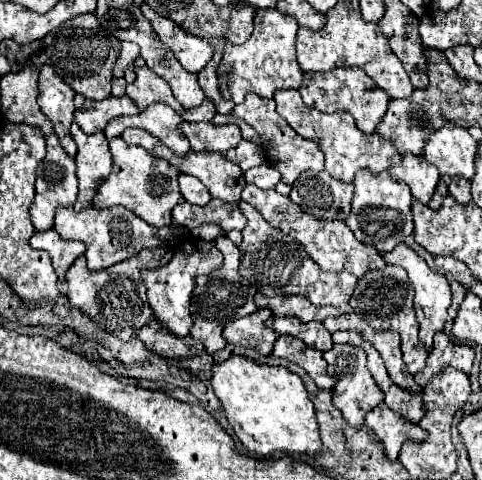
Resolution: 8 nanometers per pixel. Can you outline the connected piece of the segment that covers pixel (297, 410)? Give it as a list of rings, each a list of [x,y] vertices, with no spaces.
[[[232,357],[214,365],[212,387],[236,437],[250,453],[268,455],[274,451],[284,451],[316,455],[322,451],[316,411],[308,399],[302,379],[292,371],[284,367],[260,365],[248,357]]]

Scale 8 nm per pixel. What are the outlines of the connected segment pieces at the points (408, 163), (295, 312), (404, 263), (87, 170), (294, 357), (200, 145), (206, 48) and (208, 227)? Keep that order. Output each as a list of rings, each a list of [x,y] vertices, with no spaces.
[[[404,153],[402,163],[398,167],[390,167],[388,173],[398,181],[406,181],[414,199],[418,199],[424,205],[432,199],[436,183],[440,179],[438,169],[434,165],[426,163],[424,157],[412,153]]]
[[[258,295],[256,297],[256,305],[258,307],[268,307],[272,311],[274,317],[282,317],[282,315],[292,315],[298,317],[302,323],[308,321],[324,321],[328,317],[338,317],[338,315],[346,315],[352,311],[344,311],[340,307],[318,307],[312,305],[306,297],[298,297],[298,295],[286,295],[286,297],[264,297]]]
[[[404,243],[398,245],[394,251],[386,253],[384,255],[384,261],[386,263],[394,263],[394,265],[400,265],[406,269],[414,289],[416,289],[416,295],[414,295],[414,309],[416,309],[416,315],[418,315],[418,323],[420,323],[420,341],[424,343],[424,347],[430,351],[432,345],[434,345],[434,335],[438,331],[444,329],[446,325],[446,317],[448,317],[448,307],[452,303],[452,291],[450,291],[450,285],[446,281],[446,277],[442,273],[436,273],[432,271],[426,261],[416,253],[412,251],[410,247],[406,247]]]
[[[76,123],[72,125],[72,139],[78,145],[76,153],[76,177],[80,181],[80,193],[74,203],[74,211],[86,209],[96,189],[106,181],[112,171],[112,155],[108,149],[108,139],[104,133],[86,135]]]
[[[280,335],[274,343],[272,355],[274,357],[284,357],[284,359],[300,365],[302,369],[306,369],[306,373],[312,377],[312,381],[320,389],[330,391],[334,387],[334,379],[326,373],[326,361],[322,357],[322,351],[308,347],[300,339],[290,337],[290,335]]]
[[[180,123],[180,131],[196,153],[226,153],[238,145],[242,135],[236,125],[212,125],[212,123]]]
[[[142,3],[140,9],[142,9],[144,17],[150,21],[150,25],[154,27],[160,41],[172,49],[174,57],[182,63],[182,67],[186,71],[200,73],[206,67],[206,63],[210,61],[210,57],[214,53],[214,49],[206,41],[202,41],[194,35],[188,35],[174,21],[164,19],[156,11],[152,11],[146,3]]]
[[[206,223],[206,225],[200,225],[200,227],[196,227],[196,229],[192,229],[192,235],[194,237],[200,237],[200,239],[208,239],[208,241],[214,241],[218,235],[222,235],[224,231],[218,227],[218,225],[214,225],[214,223]]]

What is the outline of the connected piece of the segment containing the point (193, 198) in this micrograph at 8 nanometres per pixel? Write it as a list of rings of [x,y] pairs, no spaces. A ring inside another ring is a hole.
[[[178,175],[178,185],[180,185],[180,193],[188,203],[198,203],[198,205],[206,205],[212,197],[208,193],[208,189],[192,175]]]

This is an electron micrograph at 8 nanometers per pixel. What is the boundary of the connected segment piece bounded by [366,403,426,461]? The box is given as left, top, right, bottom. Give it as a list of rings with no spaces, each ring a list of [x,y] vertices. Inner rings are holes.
[[[384,403],[366,415],[366,425],[380,439],[388,461],[398,459],[398,453],[406,441],[422,443],[426,439],[426,433],[420,429],[420,425],[412,425],[404,417],[390,411]]]

